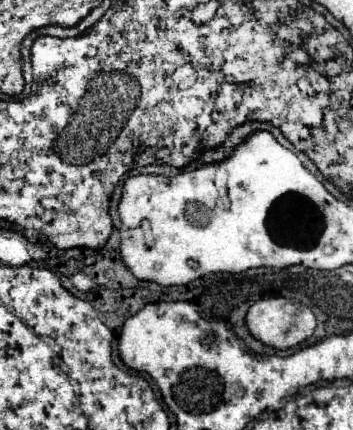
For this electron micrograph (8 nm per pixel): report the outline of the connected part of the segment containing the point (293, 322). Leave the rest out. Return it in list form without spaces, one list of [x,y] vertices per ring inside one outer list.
[[[262,298],[250,306],[246,314],[246,326],[254,338],[260,342],[274,346],[278,350],[286,350],[298,346],[300,342],[308,340],[316,328],[316,316],[308,306],[292,304],[288,298]]]

